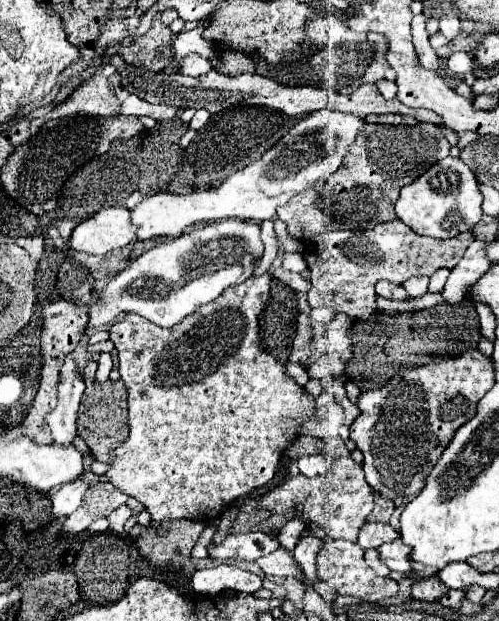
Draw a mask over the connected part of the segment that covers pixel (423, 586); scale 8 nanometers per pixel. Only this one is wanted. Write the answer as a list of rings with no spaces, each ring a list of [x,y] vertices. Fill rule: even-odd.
[[[418,576],[412,580],[410,594],[414,600],[424,600],[424,602],[436,602],[448,592],[448,586],[438,578],[438,576]]]

